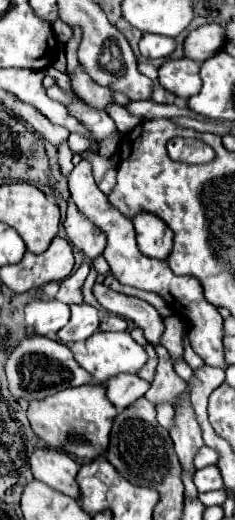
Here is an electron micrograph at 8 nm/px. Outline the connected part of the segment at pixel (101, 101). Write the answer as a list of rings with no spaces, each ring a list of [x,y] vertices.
[[[78,66],[76,72],[74,72],[74,78],[72,78],[72,88],[74,92],[90,106],[94,108],[104,108],[106,104],[112,102],[112,92],[108,88],[102,88],[98,84],[94,84],[90,80],[90,76],[86,76],[86,72],[82,72],[82,68]]]

